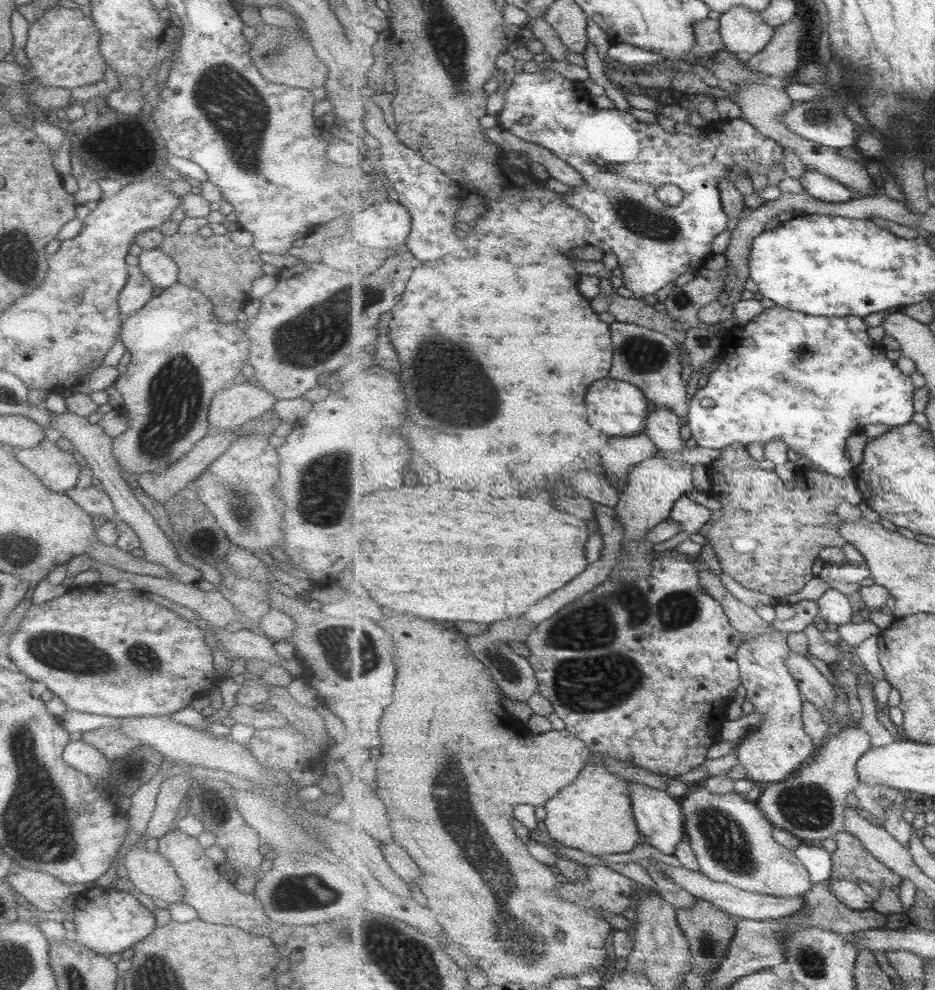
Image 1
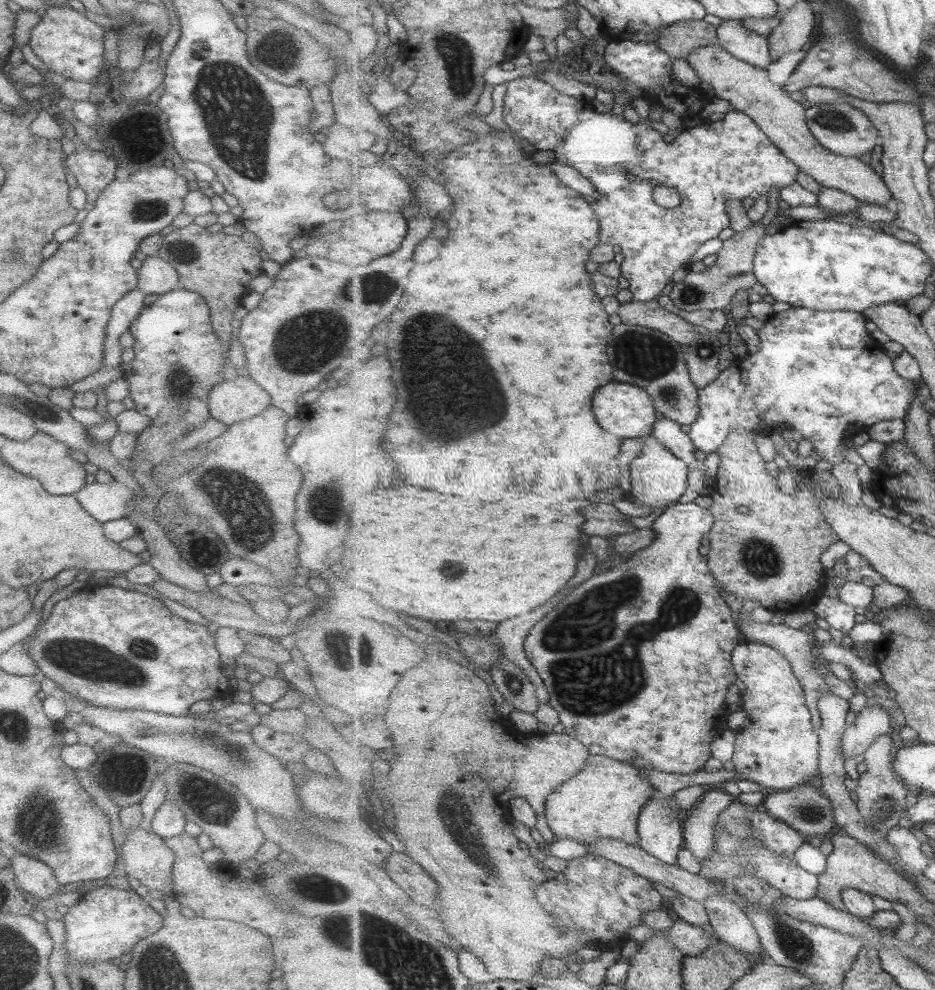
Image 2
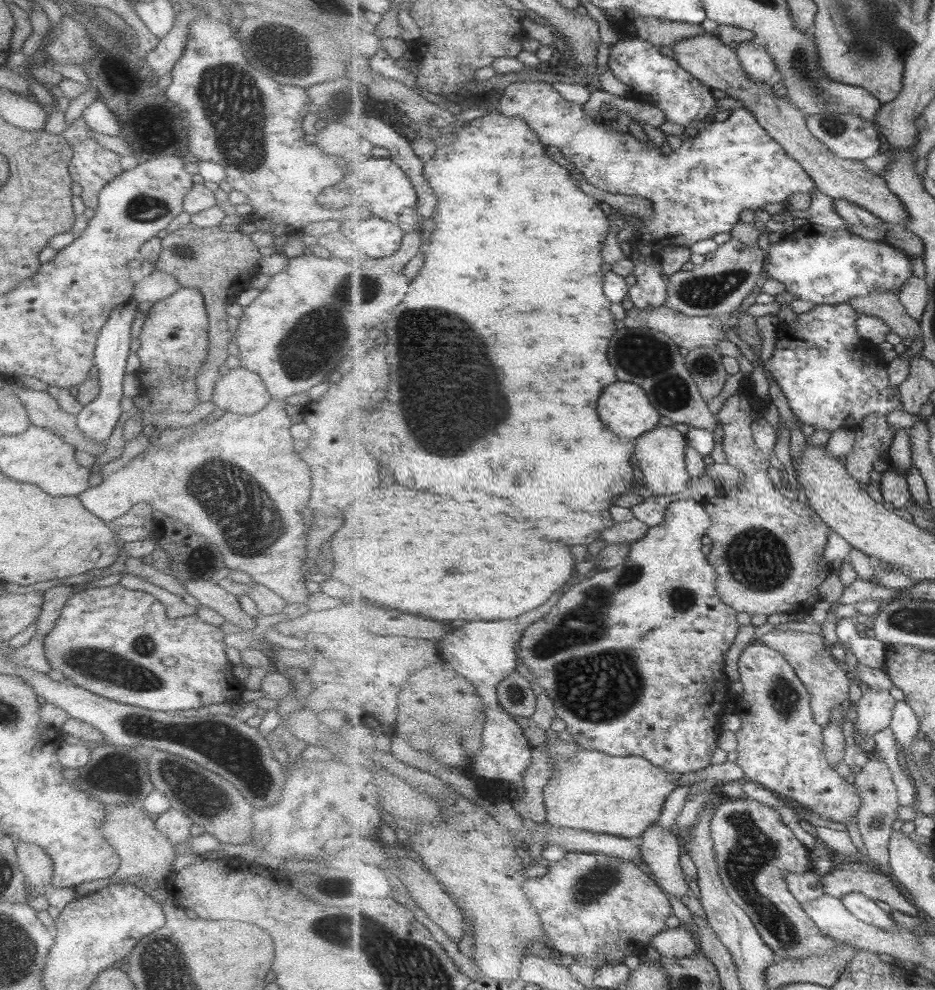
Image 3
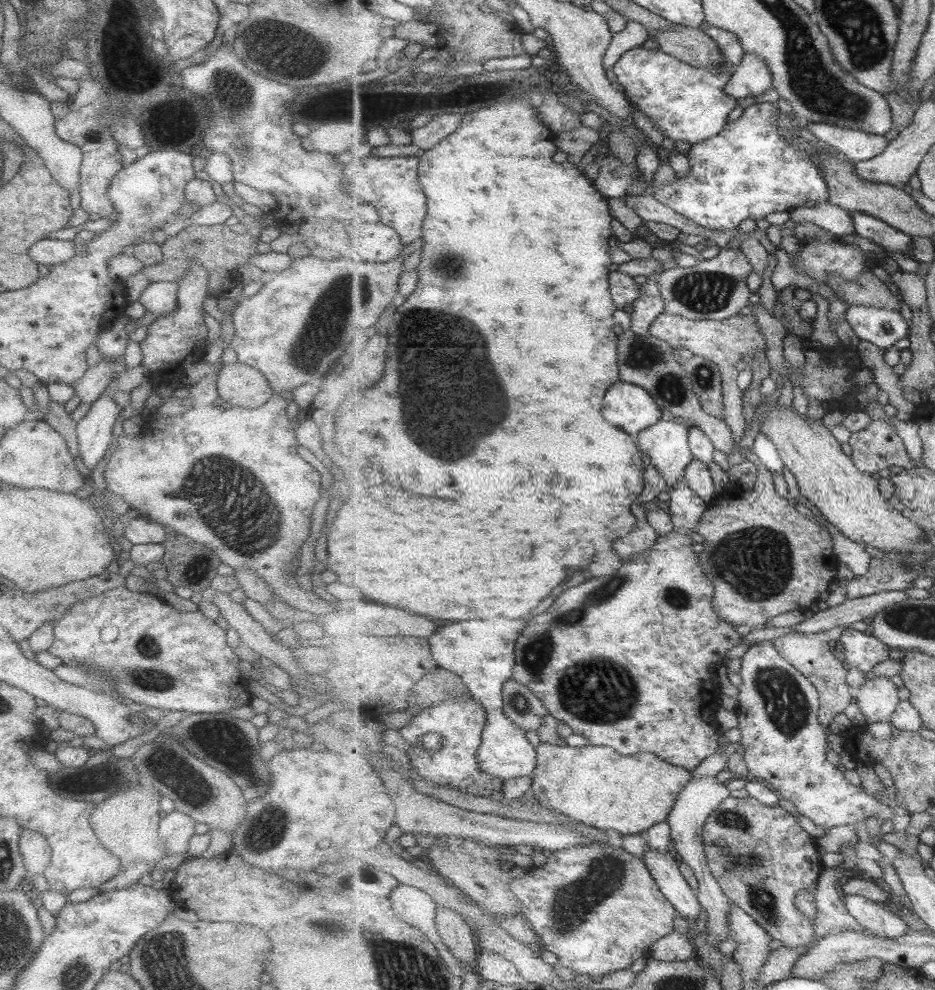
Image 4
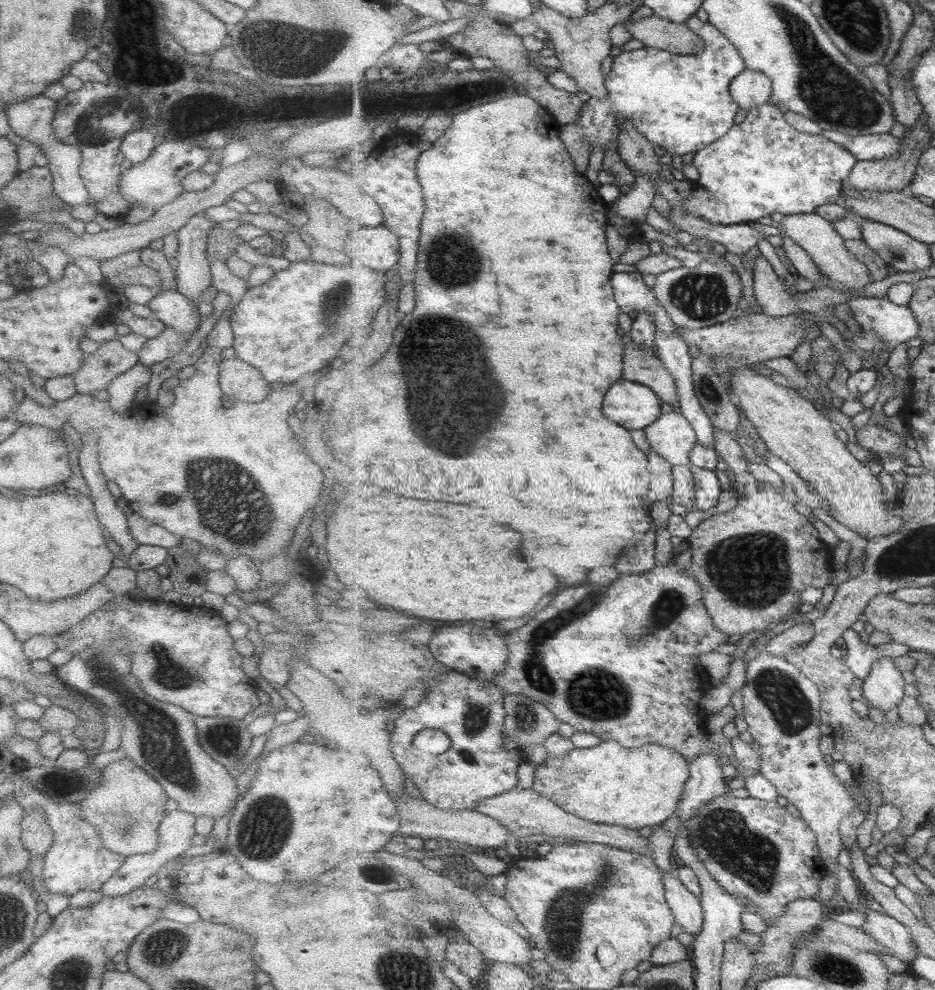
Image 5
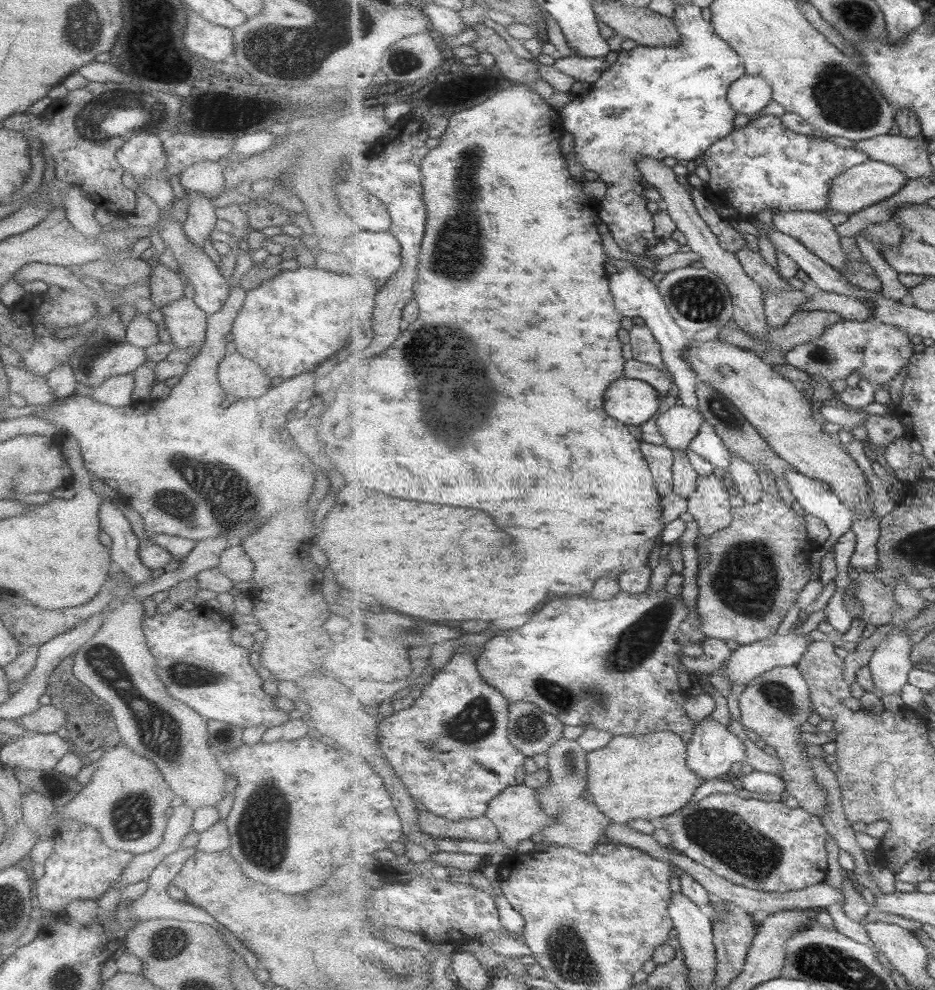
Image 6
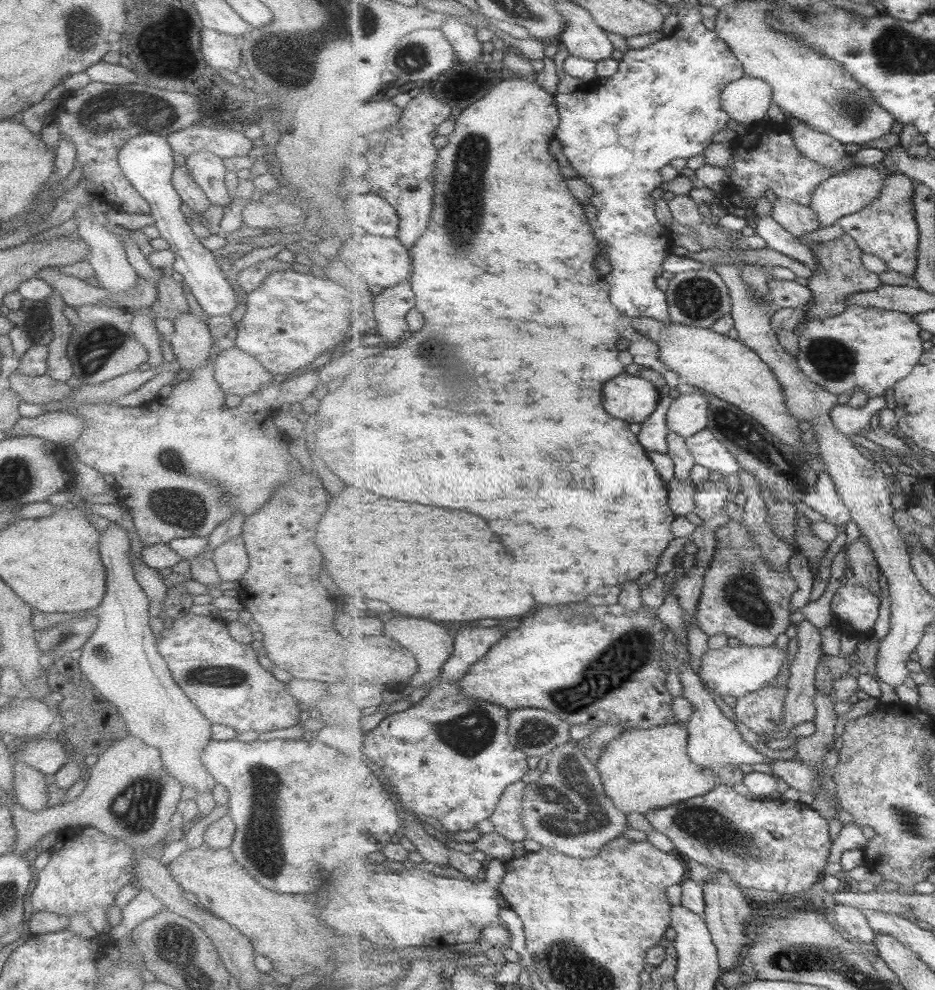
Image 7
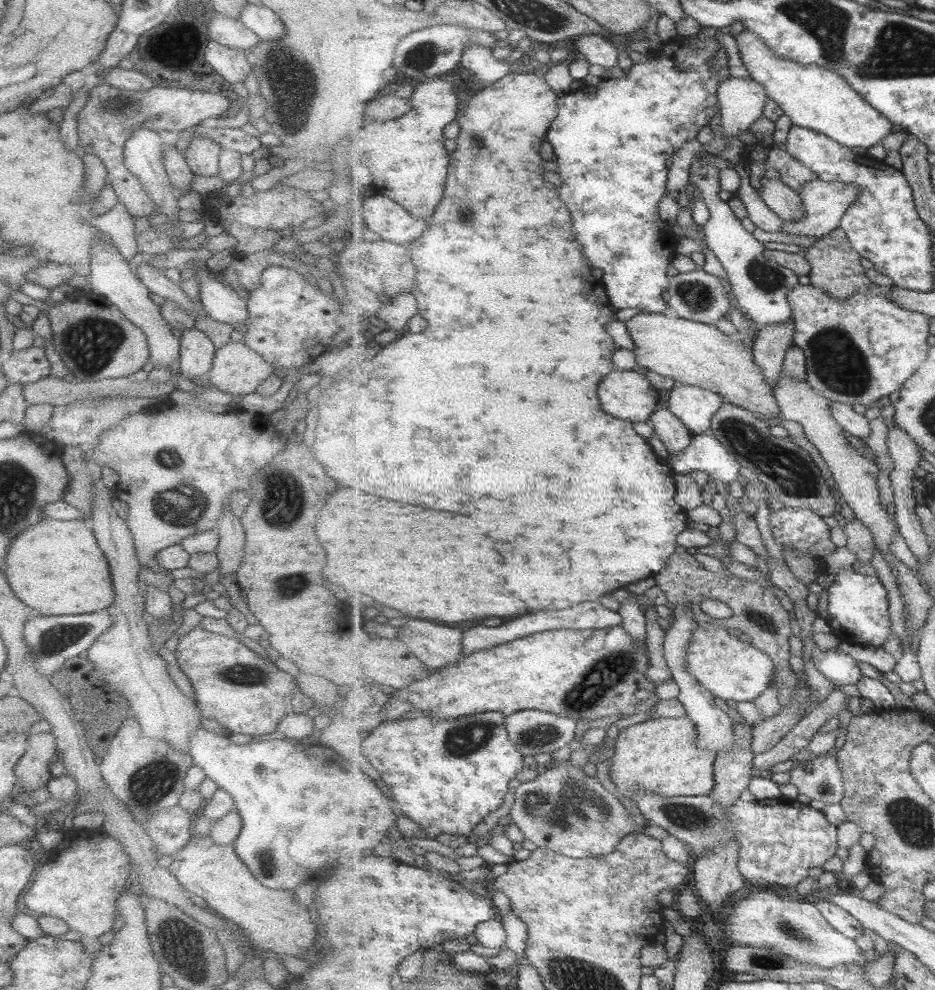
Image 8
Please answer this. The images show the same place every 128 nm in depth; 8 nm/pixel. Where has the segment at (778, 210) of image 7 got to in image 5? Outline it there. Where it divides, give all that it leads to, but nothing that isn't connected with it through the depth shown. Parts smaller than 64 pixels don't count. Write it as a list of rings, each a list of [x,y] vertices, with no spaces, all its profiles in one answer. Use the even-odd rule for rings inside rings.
[[[816,212],[785,215],[778,226],[806,251],[806,254],[814,261],[818,270],[824,276],[830,278],[832,282],[839,282],[839,285],[847,287],[847,290],[854,293],[872,284],[872,274],[869,267],[847,248],[846,239],[842,237],[838,230],[835,230],[832,222],[823,218],[822,215]]]

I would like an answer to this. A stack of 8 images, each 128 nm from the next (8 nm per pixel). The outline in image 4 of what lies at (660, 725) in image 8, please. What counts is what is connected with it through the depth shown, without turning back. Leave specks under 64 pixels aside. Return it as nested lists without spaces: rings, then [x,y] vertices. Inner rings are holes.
[[[541,742],[538,747],[538,765],[532,777],[531,788],[544,808],[566,814],[573,822],[580,822],[601,830],[617,830],[621,835],[644,834],[655,824],[667,821],[681,791],[691,782],[691,771],[675,766],[650,752],[627,756],[610,746],[587,745],[581,748]]]

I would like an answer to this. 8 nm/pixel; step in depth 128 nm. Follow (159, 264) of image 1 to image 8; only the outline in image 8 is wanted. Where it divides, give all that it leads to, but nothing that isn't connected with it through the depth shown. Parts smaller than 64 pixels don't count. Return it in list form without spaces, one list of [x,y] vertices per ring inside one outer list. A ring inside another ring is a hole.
[[[191,327],[181,331],[179,372],[184,378],[203,378],[212,365],[215,348],[205,333]]]

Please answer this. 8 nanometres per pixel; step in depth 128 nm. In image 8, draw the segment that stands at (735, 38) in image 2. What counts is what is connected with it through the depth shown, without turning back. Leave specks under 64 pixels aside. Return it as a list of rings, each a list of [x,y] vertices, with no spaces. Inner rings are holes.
[[[729,78],[721,84],[718,92],[719,112],[721,114],[721,130],[713,131],[713,139],[703,146],[703,151],[721,158],[719,153],[725,149],[729,136],[739,136],[743,130],[749,130],[757,119],[763,116],[767,106],[768,90],[752,78]]]

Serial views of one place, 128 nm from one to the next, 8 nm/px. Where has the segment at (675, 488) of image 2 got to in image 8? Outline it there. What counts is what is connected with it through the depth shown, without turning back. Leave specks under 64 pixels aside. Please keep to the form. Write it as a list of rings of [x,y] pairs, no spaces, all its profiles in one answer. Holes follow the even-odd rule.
[[[677,384],[671,390],[667,403],[672,413],[682,419],[694,436],[710,432],[712,418],[725,404],[725,400],[713,390]]]

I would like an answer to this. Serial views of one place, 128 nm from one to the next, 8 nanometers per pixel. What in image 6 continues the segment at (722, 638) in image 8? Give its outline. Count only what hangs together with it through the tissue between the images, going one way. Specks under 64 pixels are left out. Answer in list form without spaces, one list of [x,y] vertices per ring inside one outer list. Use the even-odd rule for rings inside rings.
[[[792,631],[786,636],[776,635],[762,641],[740,645],[726,666],[721,669],[728,675],[732,684],[744,684],[747,688],[755,677],[776,666],[797,665],[809,645],[807,636],[799,636]]]

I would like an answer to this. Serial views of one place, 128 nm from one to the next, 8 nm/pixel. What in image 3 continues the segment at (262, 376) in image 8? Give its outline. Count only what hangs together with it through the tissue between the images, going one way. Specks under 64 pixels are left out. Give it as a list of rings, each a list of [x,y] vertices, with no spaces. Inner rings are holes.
[[[241,366],[220,375],[210,398],[214,408],[243,416],[259,412],[270,400],[259,376]]]

